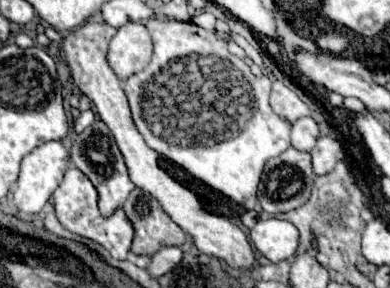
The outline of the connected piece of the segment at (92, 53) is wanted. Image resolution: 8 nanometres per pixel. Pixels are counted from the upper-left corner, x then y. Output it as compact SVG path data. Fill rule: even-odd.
M88 21L86 25L78 27L76 31L72 31L64 41L62 41L62 49L64 49L64 57L68 61L68 67L72 71L74 83L78 85L78 89L96 105L98 117L108 125L108 129L112 131L130 179L134 181L136 187L144 189L146 193L150 193L160 205L162 209L184 229L192 235L196 247L212 257L218 257L222 261L226 261L230 267L234 269L252 269L258 259L254 255L254 249L246 237L246 233L234 225L230 219L220 217L220 215L212 215L208 213L200 199L186 187L182 187L176 179L172 179L164 169L160 169L158 165L158 153L152 151L146 143L144 137L140 135L140 131L136 129L132 115L130 115L130 107L128 107L128 99L126 93L122 89L122 81L116 77L116 73L112 73L108 61L106 61L106 51L108 51L108 43L110 39L116 35L116 29L106 25L106 23L92 23Z

